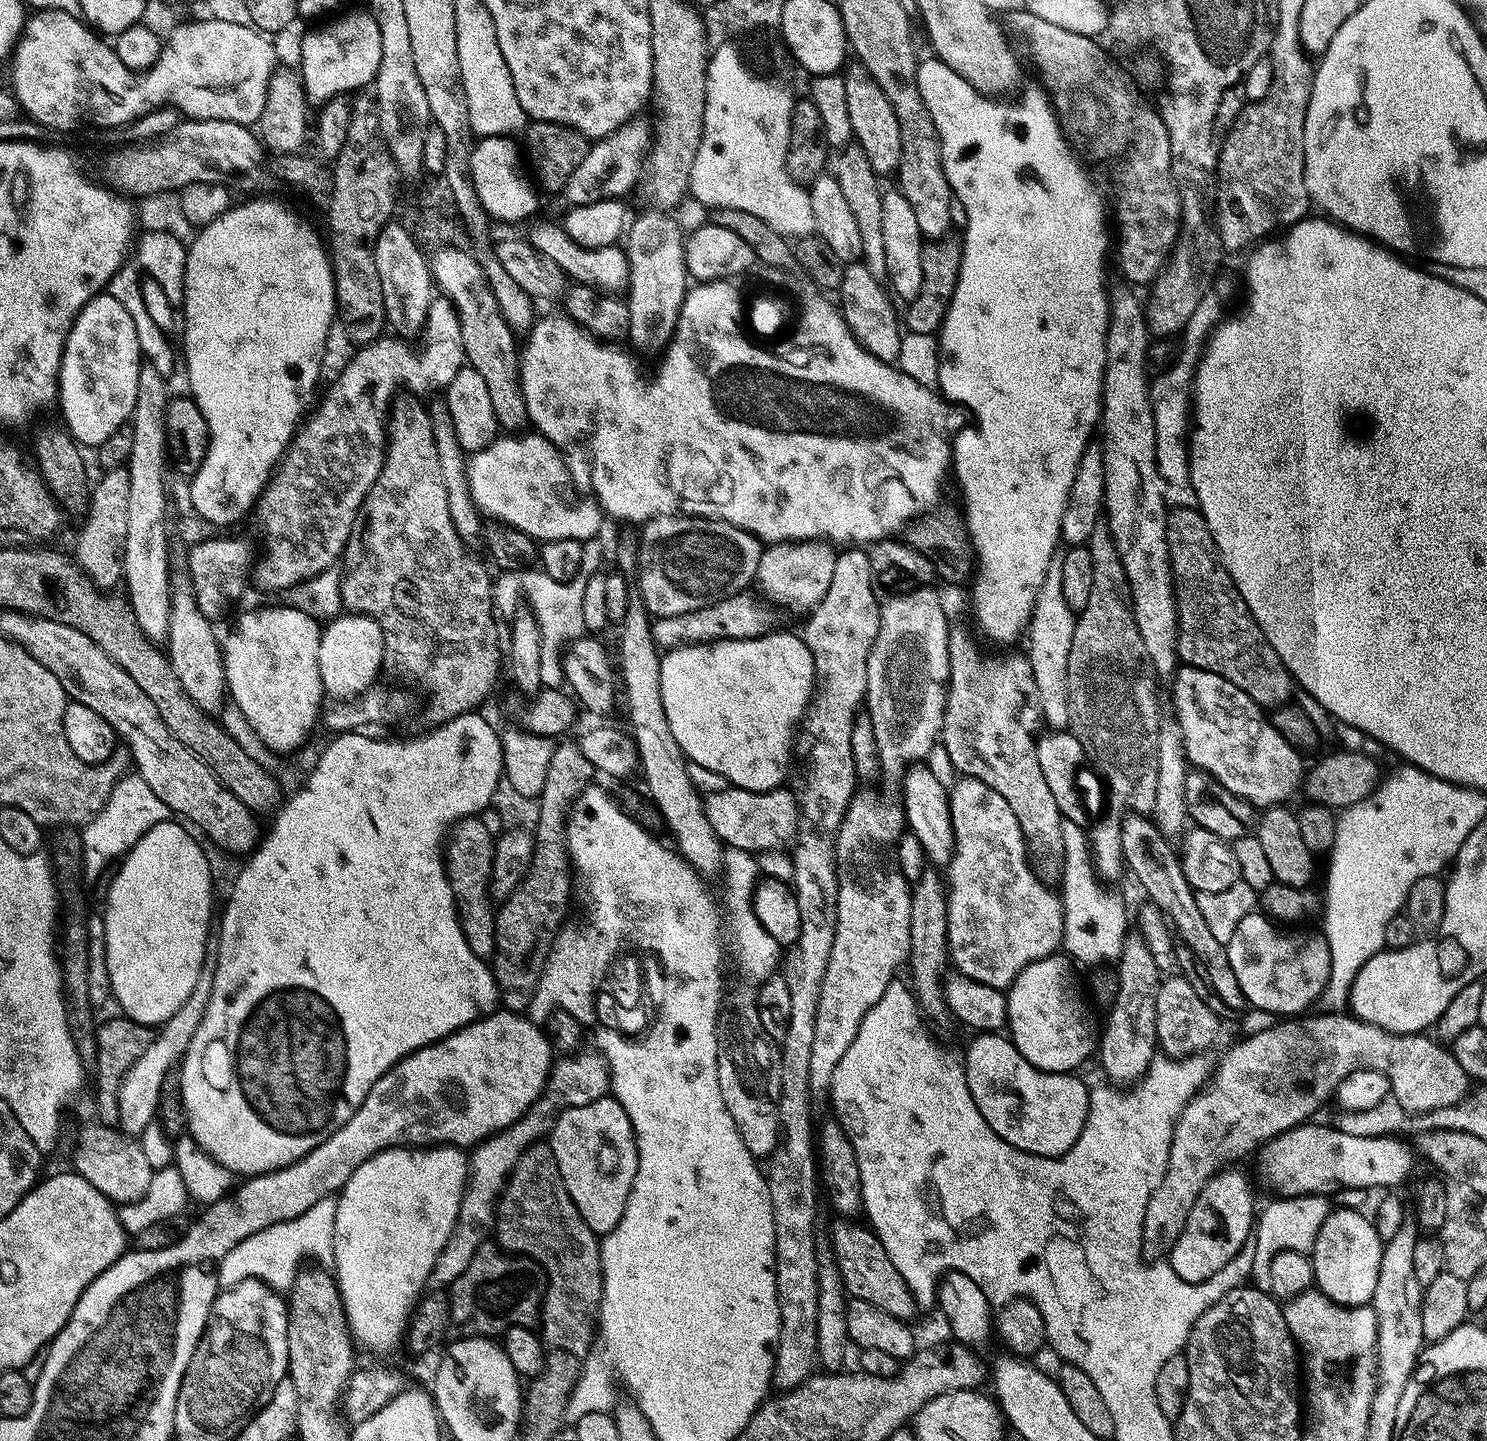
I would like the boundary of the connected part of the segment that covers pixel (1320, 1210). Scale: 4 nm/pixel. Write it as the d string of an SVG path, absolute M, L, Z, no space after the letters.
M1322 1196L1281 1197L1270 1202L1261 1216L1259 1213L1254 1226L1255 1252L1251 1279L1253 1287L1267 1293L1272 1290L1269 1270L1274 1254L1282 1250L1309 1253L1330 1211L1329 1199Z

